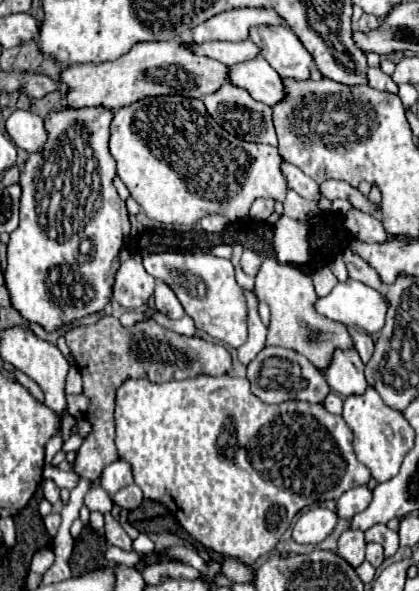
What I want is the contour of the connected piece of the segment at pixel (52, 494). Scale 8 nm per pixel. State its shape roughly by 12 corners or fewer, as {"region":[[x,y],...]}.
{"region":[[46,480],[42,484],[44,498],[50,504],[60,500],[60,488]]}

